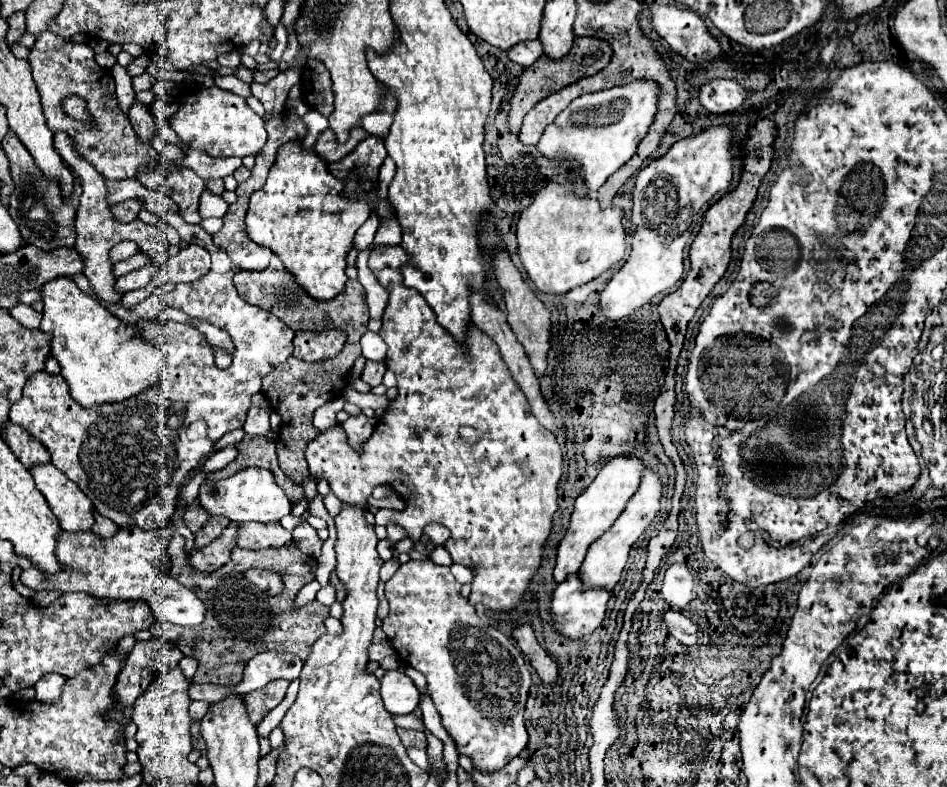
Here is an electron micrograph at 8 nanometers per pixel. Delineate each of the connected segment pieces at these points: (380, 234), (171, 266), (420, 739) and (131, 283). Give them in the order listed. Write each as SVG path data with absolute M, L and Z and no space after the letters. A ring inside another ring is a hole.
M389 216L385 218L381 224L379 224L379 230L375 234L375 246L379 244L399 244L401 242L401 228L399 228L399 222Z
M187 246L177 256L167 262L169 280L179 282L195 282L209 272L209 252L201 246Z
M397 728L397 734L401 738L401 742L405 744L405 748L417 746L417 748L425 748L425 734L419 730L405 730L405 728Z
M151 264L143 266L143 268L139 268L139 270L133 270L133 272L129 272L129 274L125 274L125 276L119 278L119 288L121 288L123 292L143 288L143 286L147 286L147 282L155 276L155 272L157 272L157 268L151 268Z

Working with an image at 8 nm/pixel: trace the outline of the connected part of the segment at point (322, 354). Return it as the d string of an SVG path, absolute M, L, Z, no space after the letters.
M299 330L293 338L293 356L305 362L319 362L337 356L345 346L347 334L343 330L323 330L309 332Z

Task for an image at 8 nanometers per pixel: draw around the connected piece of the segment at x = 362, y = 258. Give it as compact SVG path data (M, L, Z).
M371 248L363 250L359 256L357 256L357 276L359 276L359 282L363 284L365 292L367 292L367 304L369 304L369 312L371 312L371 318L381 318L383 316L383 310L387 306L387 290L377 282L377 278L373 276L373 272L369 270L367 266L367 258L369 258L369 252Z

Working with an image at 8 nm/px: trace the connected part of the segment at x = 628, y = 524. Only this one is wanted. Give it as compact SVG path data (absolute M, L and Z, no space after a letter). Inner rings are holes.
M643 472L639 490L627 502L627 508L623 510L623 514L615 520L615 524L603 536L599 536L599 540L595 540L591 544L591 548L585 556L585 562L581 564L581 570L579 570L579 578L583 582L583 588L603 588L607 592L613 592L613 588L619 582L621 572L627 564L631 546L645 532L645 528L653 522L655 514L659 512L659 498L661 498L659 476L655 476L655 472Z

